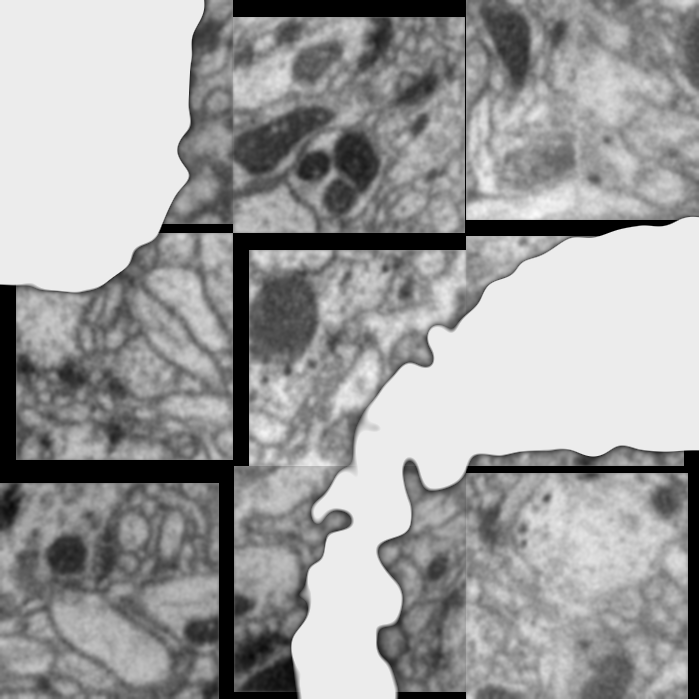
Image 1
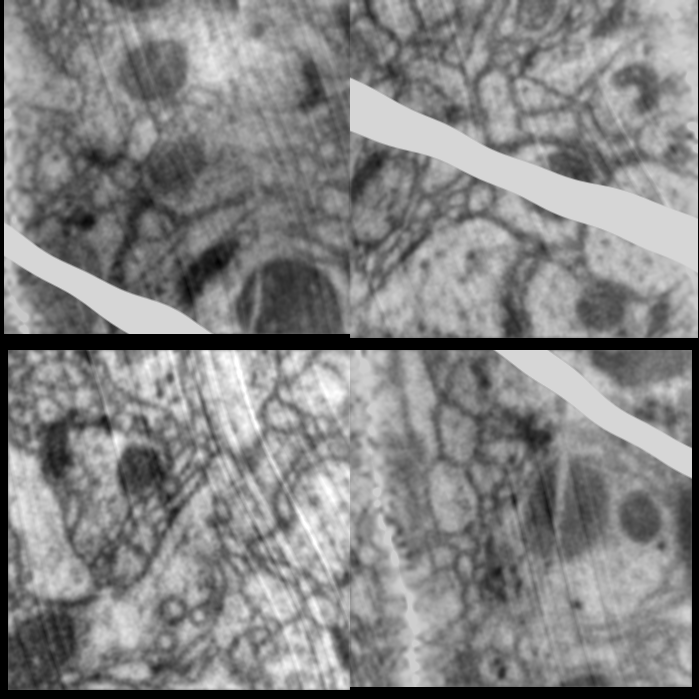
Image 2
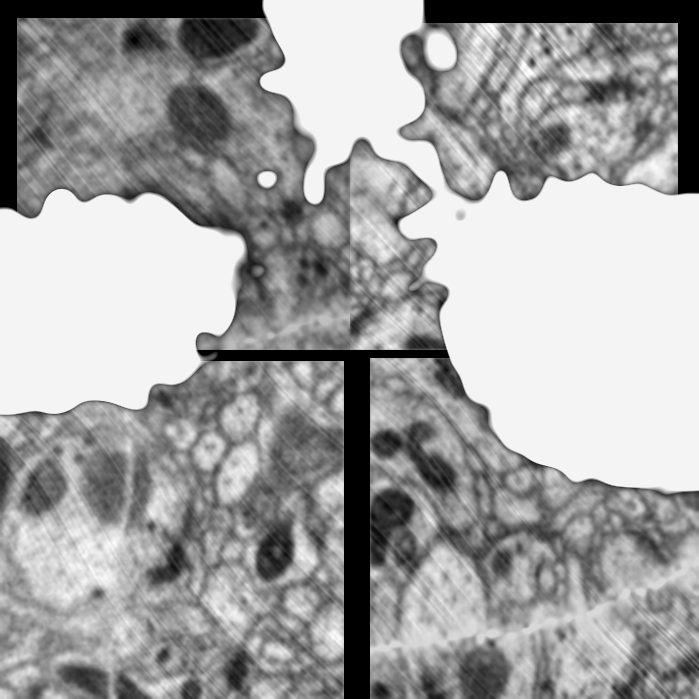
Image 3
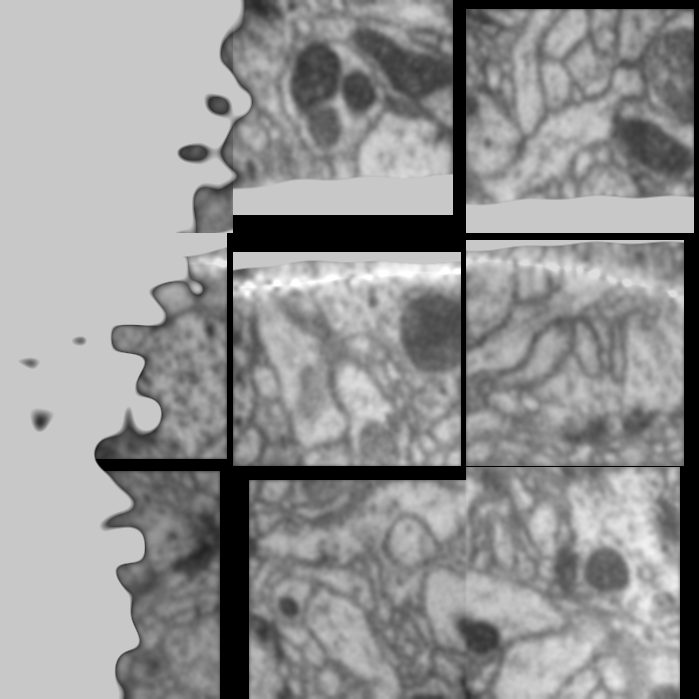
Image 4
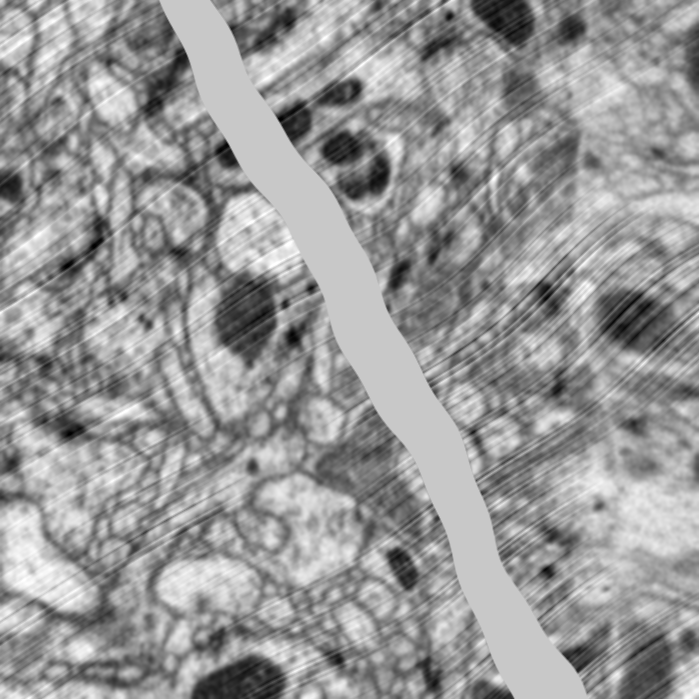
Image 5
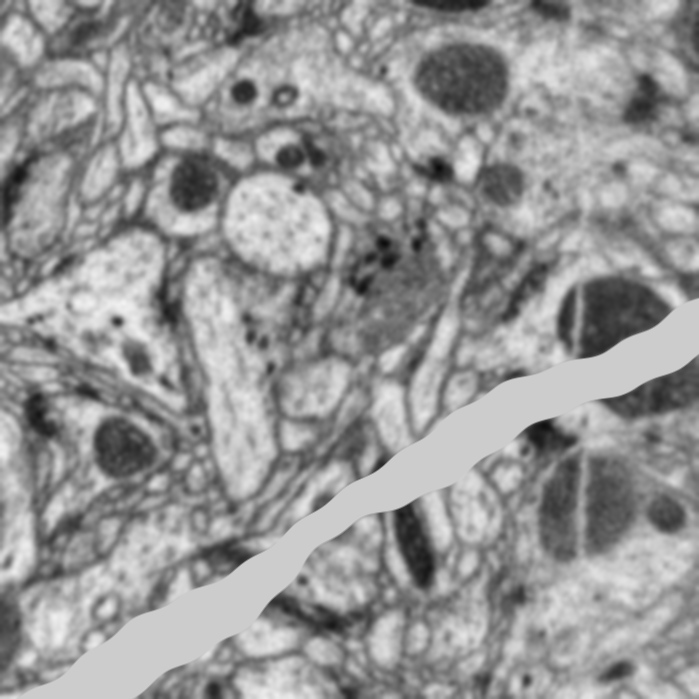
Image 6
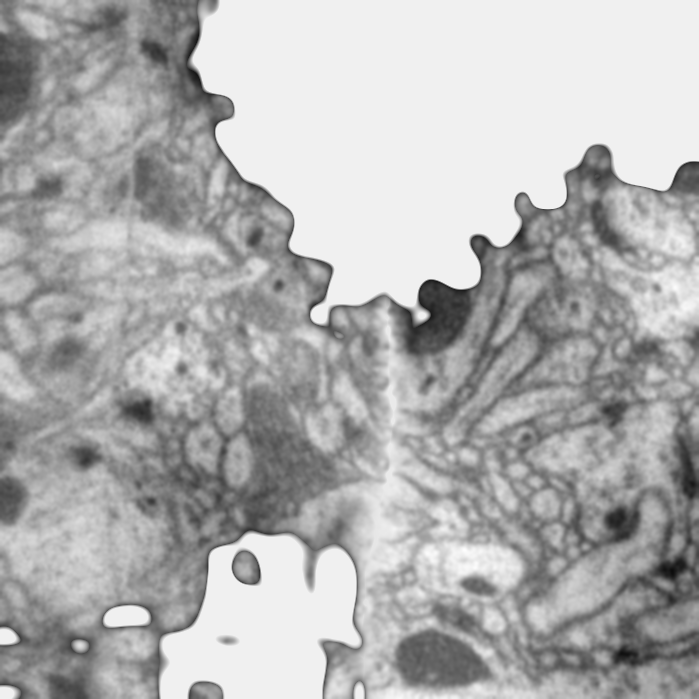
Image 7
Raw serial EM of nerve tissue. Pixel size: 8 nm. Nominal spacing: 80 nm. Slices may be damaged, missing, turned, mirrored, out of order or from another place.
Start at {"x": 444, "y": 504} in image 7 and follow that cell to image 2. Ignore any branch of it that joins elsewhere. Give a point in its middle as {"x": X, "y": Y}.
{"x": 332, "y": 539}

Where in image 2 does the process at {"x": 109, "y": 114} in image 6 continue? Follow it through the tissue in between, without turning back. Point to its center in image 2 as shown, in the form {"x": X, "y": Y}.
{"x": 479, "y": 55}

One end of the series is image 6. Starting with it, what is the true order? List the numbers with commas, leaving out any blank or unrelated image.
6, 2, 3, 5, 7, 1, 4

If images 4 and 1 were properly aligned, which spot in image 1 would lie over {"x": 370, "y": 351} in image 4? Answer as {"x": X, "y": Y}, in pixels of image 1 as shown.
{"x": 350, "y": 334}

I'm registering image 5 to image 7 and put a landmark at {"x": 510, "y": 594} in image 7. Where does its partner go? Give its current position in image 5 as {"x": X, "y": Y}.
{"x": 164, "y": 613}

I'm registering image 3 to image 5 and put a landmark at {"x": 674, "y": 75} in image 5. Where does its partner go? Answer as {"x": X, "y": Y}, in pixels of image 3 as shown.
{"x": 27, "y": 77}

